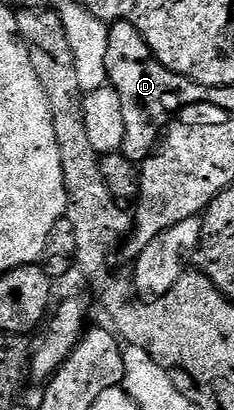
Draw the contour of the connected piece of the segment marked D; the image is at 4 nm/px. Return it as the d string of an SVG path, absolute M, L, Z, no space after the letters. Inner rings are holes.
M115 23L109 27L107 69L108 82L117 90L123 101L125 136L120 154L129 158L134 165L140 165L154 154L162 138L163 128L170 122L169 102L177 95L173 86L179 83L178 76L168 71L151 53L151 49L137 34L135 25L130 23Z

